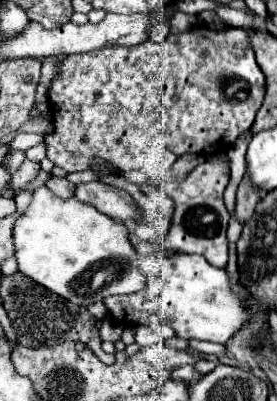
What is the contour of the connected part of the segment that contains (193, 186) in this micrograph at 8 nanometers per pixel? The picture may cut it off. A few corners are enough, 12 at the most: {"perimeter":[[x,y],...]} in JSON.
{"perimeter":[[210,155],[160,185],[166,247],[226,267],[228,163]]}

